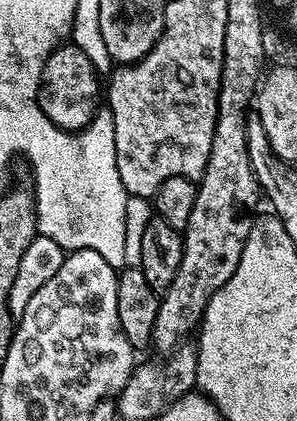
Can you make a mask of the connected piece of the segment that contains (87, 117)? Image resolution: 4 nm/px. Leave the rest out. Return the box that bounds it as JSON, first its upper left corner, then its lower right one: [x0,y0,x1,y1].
[39,42,101,132]

